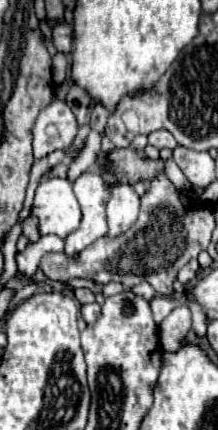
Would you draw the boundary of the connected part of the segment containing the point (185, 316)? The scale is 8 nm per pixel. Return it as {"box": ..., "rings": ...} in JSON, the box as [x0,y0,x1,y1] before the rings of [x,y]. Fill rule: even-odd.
{"box":[160,305,190,351],"rings":[[[182,305],[160,323],[160,343],[164,351],[178,351],[190,333],[190,309]]]}

